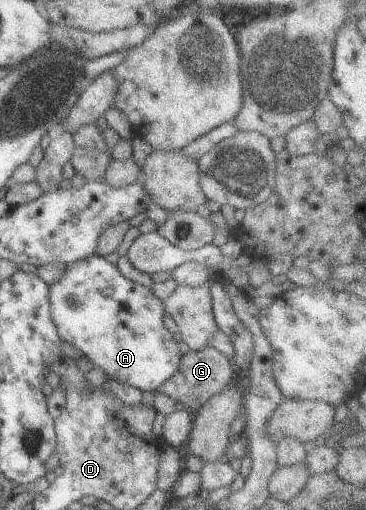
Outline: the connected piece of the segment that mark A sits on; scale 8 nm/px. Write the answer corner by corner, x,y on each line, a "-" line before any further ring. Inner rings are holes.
92,253
69,263
58,280
49,284
47,299
49,313
60,340
80,350
82,356
86,356
92,366
101,370
107,379
123,382
142,392
152,392
176,372
181,355
178,343
162,323
164,309
161,300
147,287
122,277
115,264
107,262
103,257

